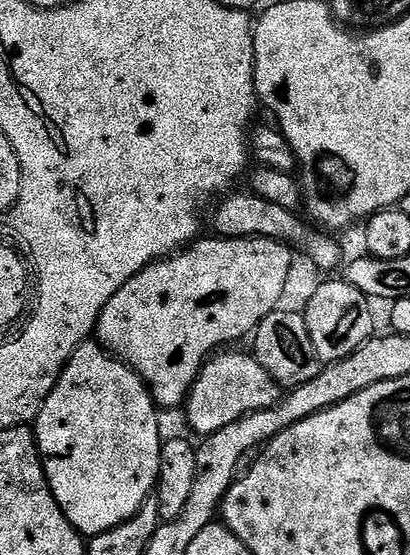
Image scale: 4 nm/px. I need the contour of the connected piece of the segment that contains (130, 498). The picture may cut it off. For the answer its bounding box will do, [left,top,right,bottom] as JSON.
[32,341,164,537]

